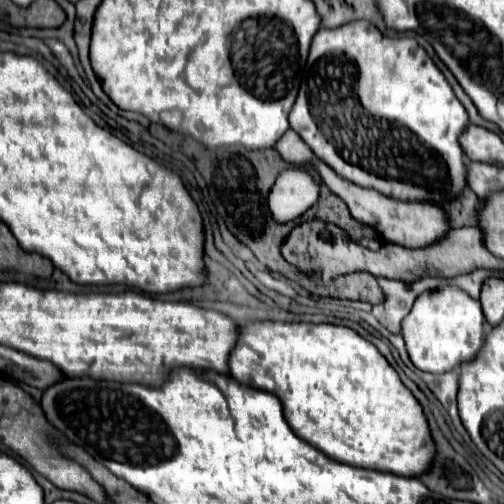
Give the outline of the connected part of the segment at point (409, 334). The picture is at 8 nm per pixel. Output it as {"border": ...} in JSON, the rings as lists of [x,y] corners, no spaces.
{"border":[[[446,284],[416,298],[410,314],[402,322],[402,334],[408,356],[418,370],[444,374],[478,354],[484,342],[484,314],[478,300],[470,298],[462,288]]]}

